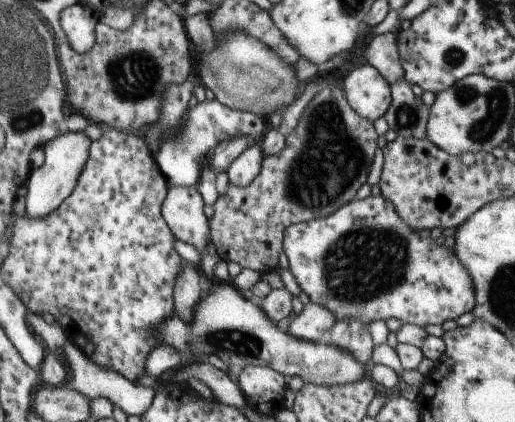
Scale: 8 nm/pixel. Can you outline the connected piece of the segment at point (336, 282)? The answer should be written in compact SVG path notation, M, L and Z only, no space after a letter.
M381 194L355 198L327 217L286 227L282 235L282 251L287 257L288 270L309 302L325 307L337 322L357 319L363 325L369 325L373 319L397 319L401 323L425 327L457 319L475 305L471 277L451 248L443 247L440 239L435 241L429 236L421 240L419 233L399 219L393 205Z

